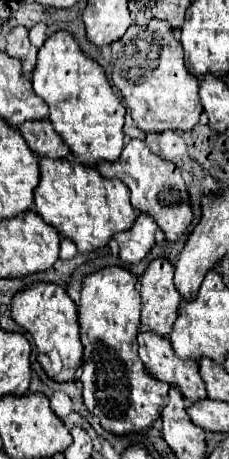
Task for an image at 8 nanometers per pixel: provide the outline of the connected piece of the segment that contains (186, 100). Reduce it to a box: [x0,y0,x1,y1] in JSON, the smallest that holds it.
[112,20,202,132]

